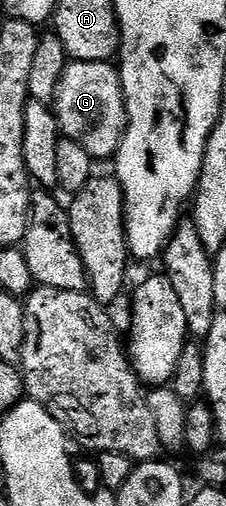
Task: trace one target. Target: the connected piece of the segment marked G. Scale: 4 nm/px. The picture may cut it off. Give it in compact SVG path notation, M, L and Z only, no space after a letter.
M69 62L58 85L54 112L63 138L78 141L78 145L82 145L82 149L86 149L93 160L111 160L128 128L128 110L124 104L119 70L111 62Z

